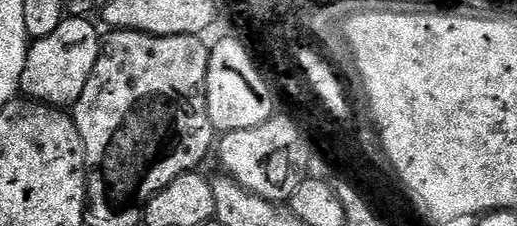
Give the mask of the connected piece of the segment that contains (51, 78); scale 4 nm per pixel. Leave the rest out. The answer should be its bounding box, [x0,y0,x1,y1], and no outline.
[21,17,103,105]

